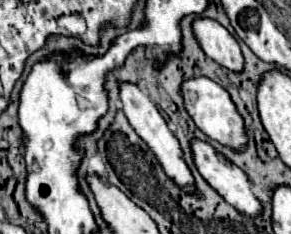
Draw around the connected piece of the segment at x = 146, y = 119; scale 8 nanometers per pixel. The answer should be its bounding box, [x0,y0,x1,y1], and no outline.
[119,82,193,190]

